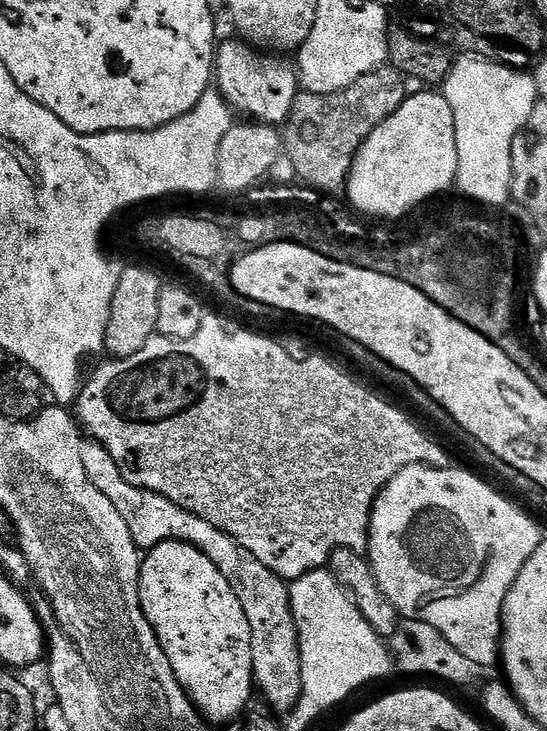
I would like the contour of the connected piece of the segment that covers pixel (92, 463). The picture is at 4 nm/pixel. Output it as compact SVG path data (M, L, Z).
M84 443L82 466L86 466L86 475L90 477L90 482L94 482L94 486L98 486L98 490L102 494L106 494L106 498L110 498L110 502L114 502L114 510L118 510L118 514L122 514L126 526L130 526L130 534L134 538L137 548L147 550L167 540L181 540L184 544L193 544L195 548L202 550L206 554L206 558L210 558L210 562L214 562L214 566L218 566L218 570L222 570L222 574L226 574L226 582L230 582L234 594L238 594L238 602L242 602L242 610L246 610L246 618L250 622L252 631L252 642L253 645L256 645L252 650L252 678L255 687L258 689L259 695L261 692L274 707L284 708L283 710L291 709L300 697L300 649L296 635L296 623L292 617L292 606L288 601L289 585L286 581L278 574L271 572L266 566L262 566L262 562L258 562L258 558L254 558L254 554L250 554L250 550L241 548L234 538L230 538L222 530L218 530L218 526L210 526L210 522L206 522L206 518L198 518L198 514L194 514L190 510L182 510L182 506L170 502L164 496L159 496L156 492L148 492L145 488L139 488L126 482L126 478L122 478L122 470L118 470L114 458L101 444Z

